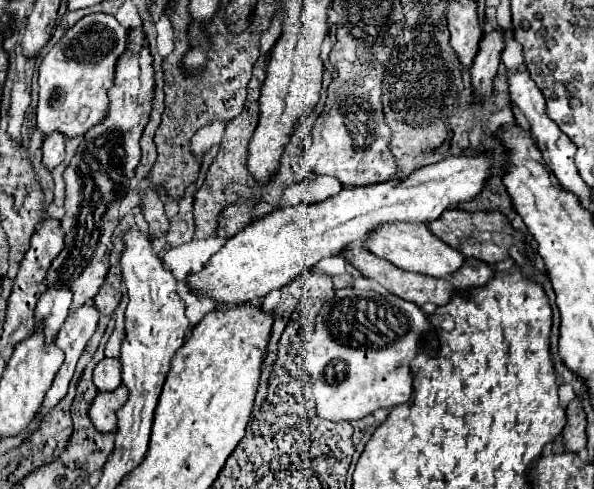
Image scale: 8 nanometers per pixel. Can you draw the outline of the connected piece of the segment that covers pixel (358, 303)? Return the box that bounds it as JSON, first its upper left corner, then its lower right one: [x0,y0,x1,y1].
[304,290,438,422]

